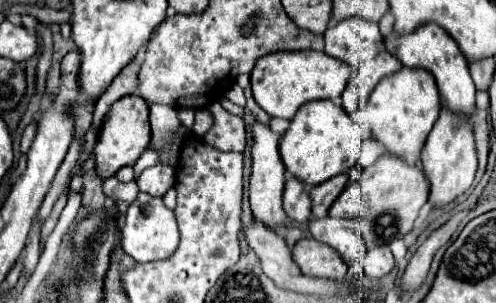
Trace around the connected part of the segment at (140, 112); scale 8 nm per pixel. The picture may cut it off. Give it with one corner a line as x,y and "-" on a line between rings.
124,95
118,99
104,119
102,131
98,135
94,155
96,155
96,171
100,177
112,177
122,165
134,165
142,151
150,145
150,121
148,121
148,103
138,95

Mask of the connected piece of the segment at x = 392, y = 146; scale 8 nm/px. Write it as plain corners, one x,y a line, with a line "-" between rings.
402,67
400,71
386,75
366,103
368,125
372,137
378,139
388,153
402,157
408,165
416,165
420,159
420,151
428,133
432,131
438,113
440,113
440,93
436,93
436,81
426,69
408,69

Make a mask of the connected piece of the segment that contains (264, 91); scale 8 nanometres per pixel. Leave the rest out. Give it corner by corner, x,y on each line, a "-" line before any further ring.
304,49
304,51
284,51
284,53
266,53
256,61
250,73
250,85
256,103
270,117
292,119
304,101
312,99
332,99
338,101
346,81
350,79
352,67
346,61
326,55
324,51

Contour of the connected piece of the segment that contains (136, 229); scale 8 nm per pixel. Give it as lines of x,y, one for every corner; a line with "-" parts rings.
138,193
132,205
126,211
126,221
122,227
122,249
134,257
138,263
168,259
180,241
180,233
176,229
176,213
164,205
162,199
152,197
150,193

